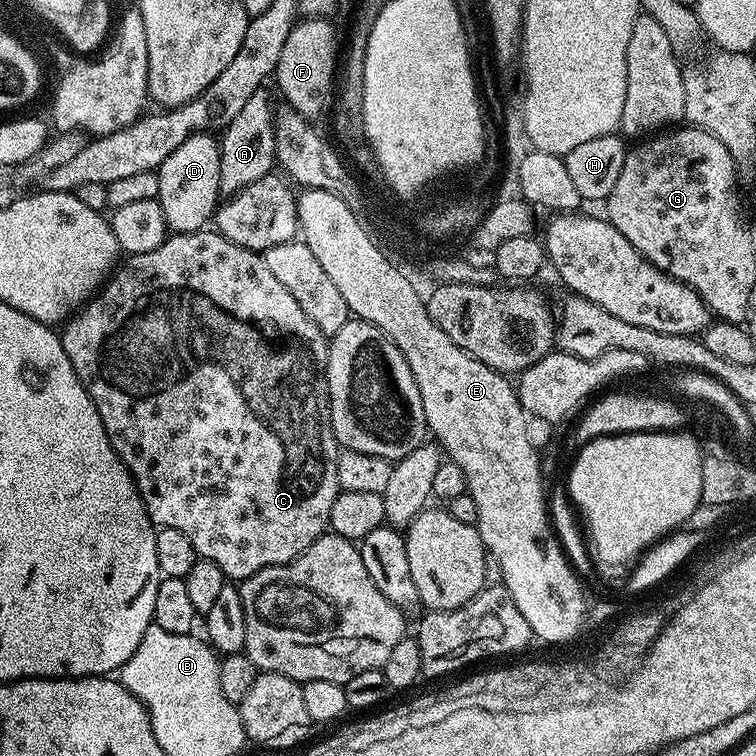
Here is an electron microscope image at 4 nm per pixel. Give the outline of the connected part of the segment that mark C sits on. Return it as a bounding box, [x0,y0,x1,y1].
[60,230,342,582]

